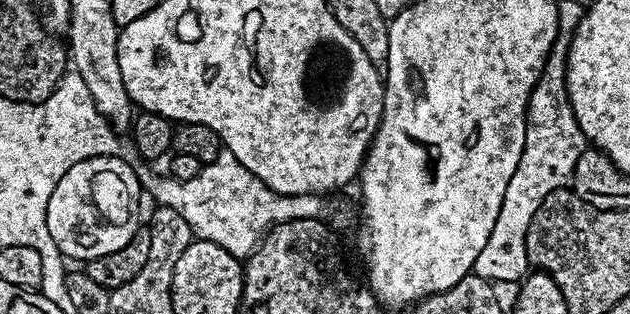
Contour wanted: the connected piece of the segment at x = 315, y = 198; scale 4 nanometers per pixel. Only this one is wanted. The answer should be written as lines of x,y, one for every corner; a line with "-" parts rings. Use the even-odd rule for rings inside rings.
224,147
210,165
202,165
199,175
187,182
176,181
170,175
156,177
149,169
152,168
145,163
136,166
142,190
150,193
158,206
166,205
179,211
200,240
215,243
238,259
249,258
274,225
321,217
323,213
323,201
318,194
308,191
299,195
276,193
267,183
263,183
263,179
251,175
251,171
247,171
247,167

